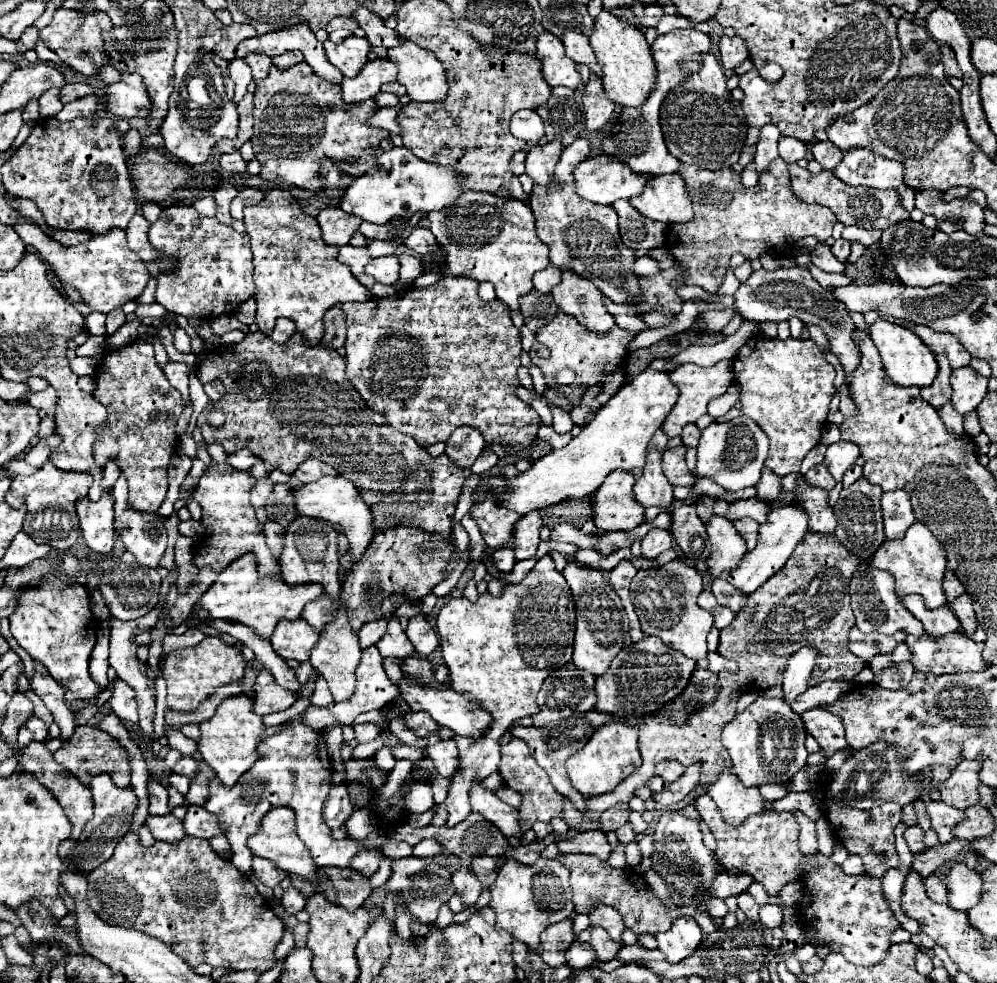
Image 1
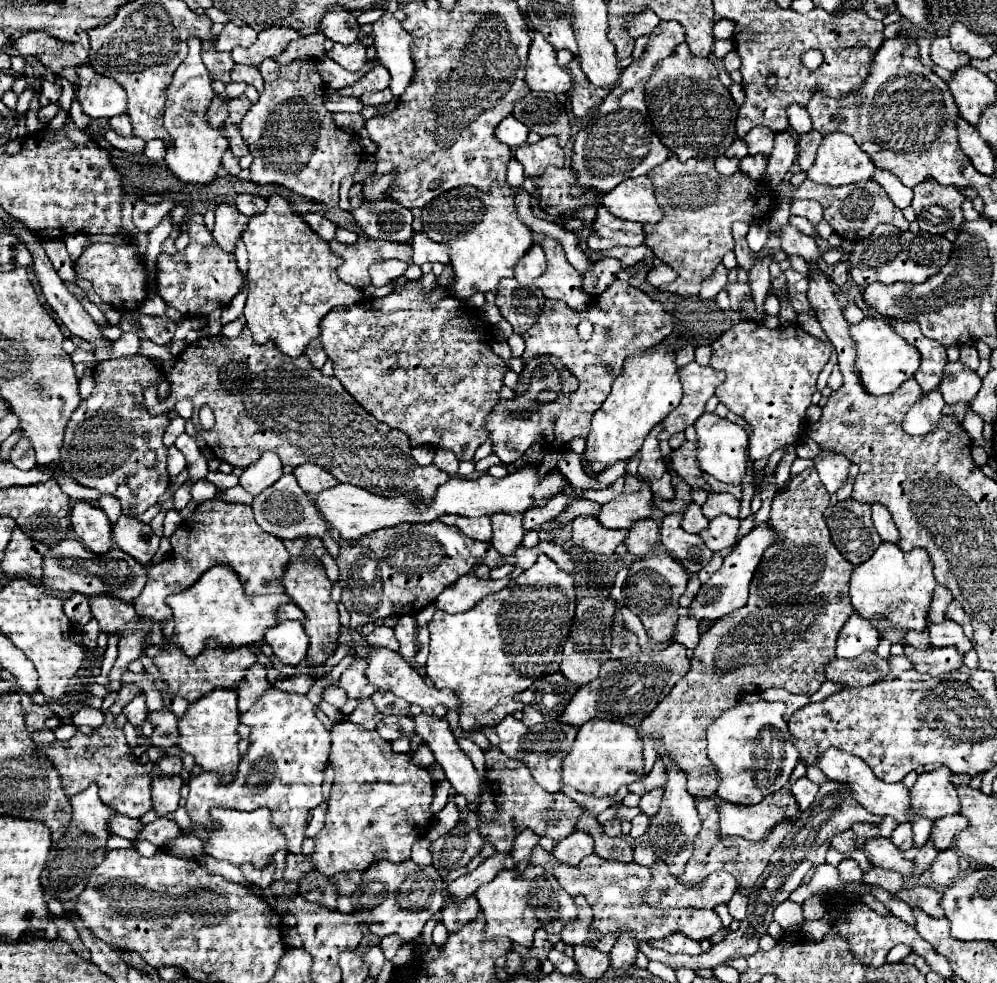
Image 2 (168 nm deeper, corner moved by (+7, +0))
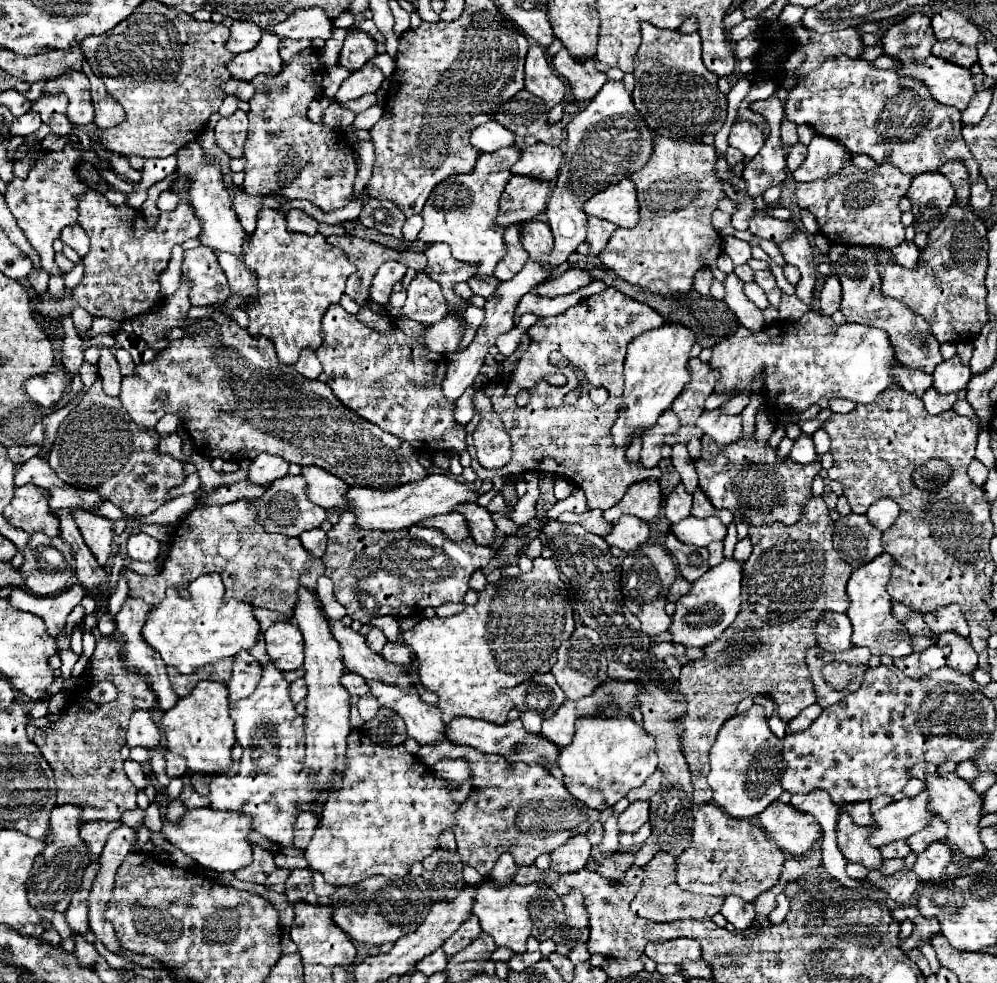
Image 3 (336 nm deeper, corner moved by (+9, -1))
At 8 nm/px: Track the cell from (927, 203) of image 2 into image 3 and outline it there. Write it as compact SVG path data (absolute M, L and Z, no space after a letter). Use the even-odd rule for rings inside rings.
M926 172L916 176L906 196L912 202L912 214L916 218L912 226L916 232L924 234L936 228L948 206L954 204L954 188L940 172Z

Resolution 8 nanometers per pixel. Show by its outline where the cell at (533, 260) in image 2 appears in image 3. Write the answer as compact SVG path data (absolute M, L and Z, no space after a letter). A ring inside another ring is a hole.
M520 224L506 228L504 240L506 240L506 256L498 262L498 268L494 268L494 276L498 280L510 280L512 276L518 274L518 270L522 270L522 266L528 260L528 254L520 244Z

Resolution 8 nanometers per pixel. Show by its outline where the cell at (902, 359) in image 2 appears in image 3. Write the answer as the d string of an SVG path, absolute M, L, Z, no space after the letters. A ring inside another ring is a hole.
M810 310L798 322L790 322L790 324L778 322L760 332L750 332L744 326L740 326L734 336L724 338L712 348L710 366L720 370L720 380L716 382L716 394L726 392L728 388L734 388L734 386L738 386L740 388L738 394L742 394L748 384L752 386L752 394L758 394L762 392L762 386L764 386L768 402L774 404L776 410L784 416L786 412L790 412L790 408L796 414L800 414L808 410L812 404L818 404L822 398L824 400L846 398L858 404L874 402L880 392L892 386L892 378L888 376L888 368L892 360L894 360L894 348L884 330L858 323L845 323L838 326L834 324L832 318Z

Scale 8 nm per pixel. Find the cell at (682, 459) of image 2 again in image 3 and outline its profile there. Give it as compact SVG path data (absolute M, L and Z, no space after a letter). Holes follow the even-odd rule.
M702 436L702 458L696 460L696 472L700 478L700 488L706 492L708 500L718 510L730 510L734 516L748 518L750 526L762 526L762 524L796 524L800 520L802 508L806 506L806 500L812 496L810 484L814 476L822 470L820 458L816 458L810 464L798 464L790 456L780 458L778 450L766 442L758 442L756 438L744 440L740 438L734 444L728 444L726 448L718 448L710 440L710 436Z

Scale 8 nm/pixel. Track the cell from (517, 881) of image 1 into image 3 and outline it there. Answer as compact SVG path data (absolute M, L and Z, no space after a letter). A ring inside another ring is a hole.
M486 880L486 884L482 884L482 888L478 888L474 896L472 914L478 918L482 930L494 938L496 946L506 946L514 954L522 954L526 952L526 940L530 936L534 936L538 942L552 938L552 934L564 920L564 906L554 888L546 884L506 884L498 888L490 880Z

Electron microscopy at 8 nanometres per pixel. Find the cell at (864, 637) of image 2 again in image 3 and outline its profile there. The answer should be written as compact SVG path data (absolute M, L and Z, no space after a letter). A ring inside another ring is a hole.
M824 614L816 624L816 642L820 648L826 648L828 652L842 652L852 648L850 636L852 624L846 614ZM828 620L834 620L836 628L832 628Z

